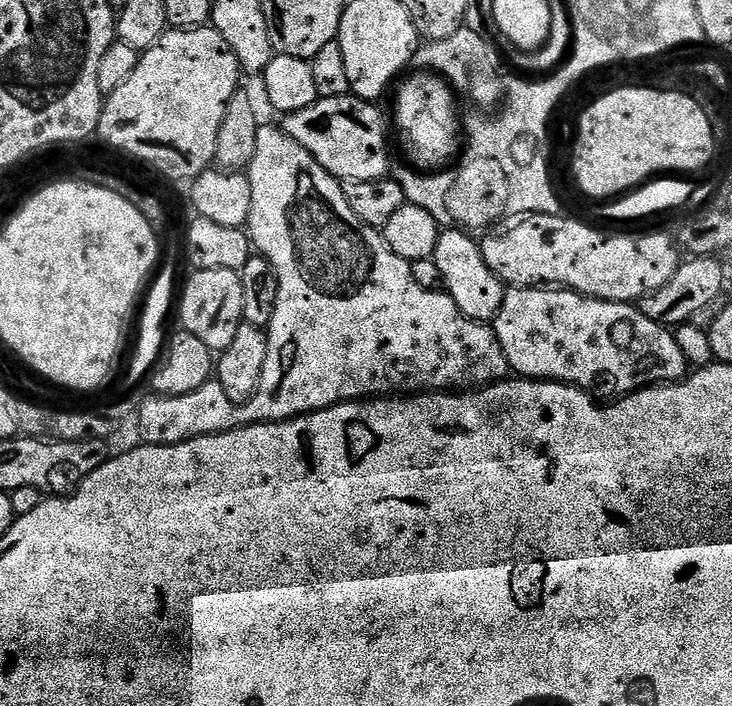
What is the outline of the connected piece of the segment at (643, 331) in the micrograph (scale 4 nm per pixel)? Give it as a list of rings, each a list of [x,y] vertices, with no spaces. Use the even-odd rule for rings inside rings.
[[[552,286],[509,287],[494,327],[509,369],[517,377],[537,382],[571,384],[585,390],[591,389],[591,384],[601,384],[612,392],[620,392],[616,394],[631,394],[642,388],[677,383],[690,372],[688,359],[678,350],[675,335],[665,325],[646,318],[632,302],[616,304],[613,300],[593,300],[580,292],[557,290]]]

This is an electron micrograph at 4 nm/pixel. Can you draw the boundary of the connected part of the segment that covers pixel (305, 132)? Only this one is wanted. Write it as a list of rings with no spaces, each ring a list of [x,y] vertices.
[[[351,94],[342,98],[318,99],[306,110],[289,112],[283,117],[282,127],[298,146],[308,151],[326,171],[341,182],[370,182],[383,180],[389,175],[388,164],[388,132],[384,129],[384,116],[376,109],[375,103],[362,100],[359,96]]]

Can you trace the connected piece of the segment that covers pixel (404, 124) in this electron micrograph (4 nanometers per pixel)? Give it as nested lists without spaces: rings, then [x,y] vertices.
[[[416,74],[400,88],[396,96],[396,128],[408,152],[424,170],[436,170],[462,148],[462,116],[456,113],[453,89],[443,75]]]

